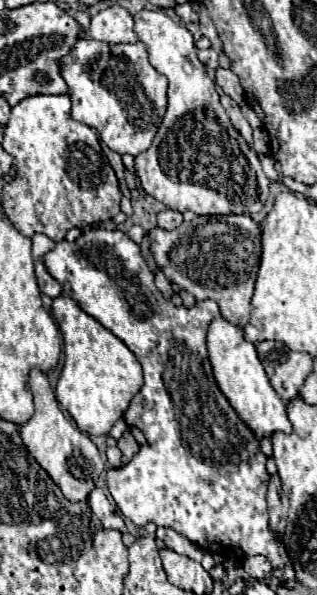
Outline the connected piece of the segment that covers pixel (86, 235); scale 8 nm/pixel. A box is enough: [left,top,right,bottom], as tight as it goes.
[42,228,286,568]

